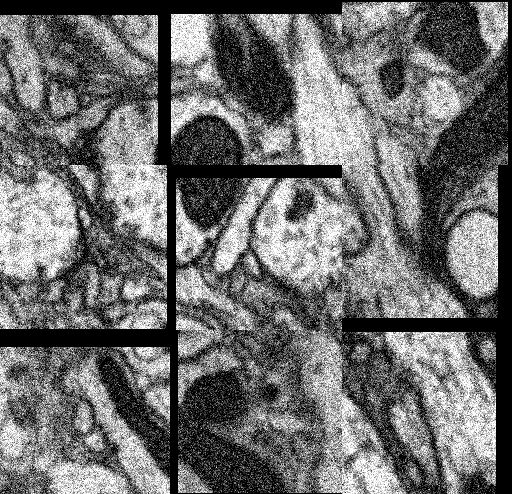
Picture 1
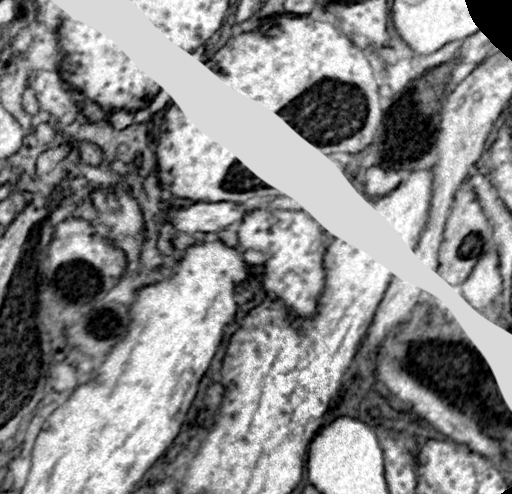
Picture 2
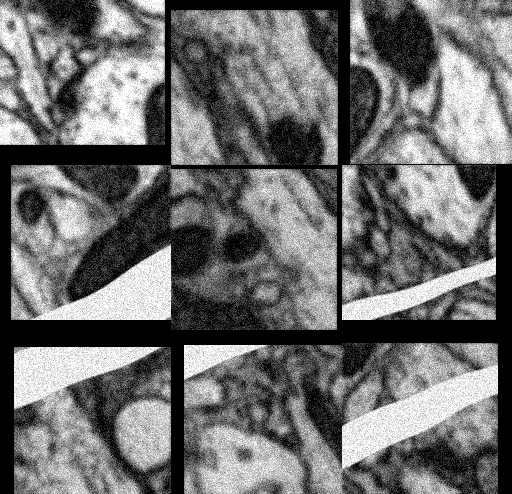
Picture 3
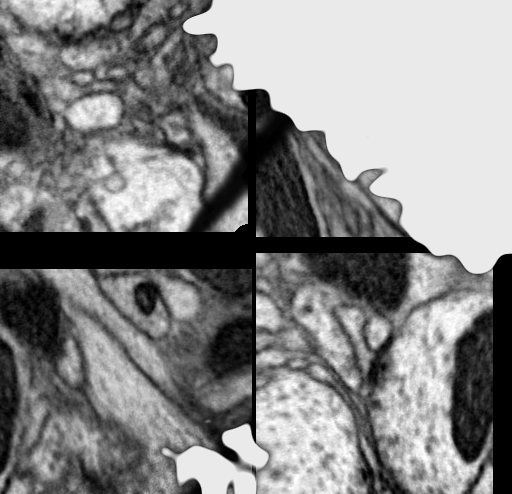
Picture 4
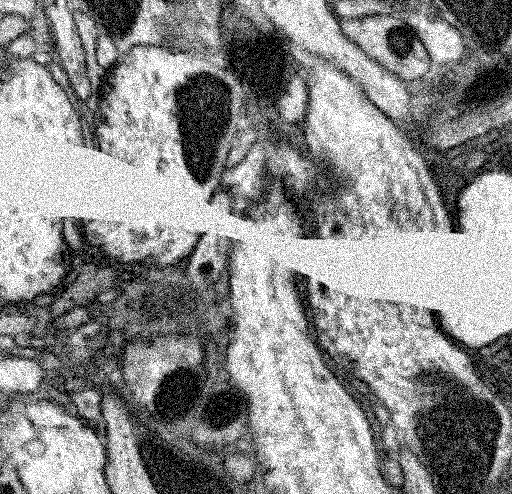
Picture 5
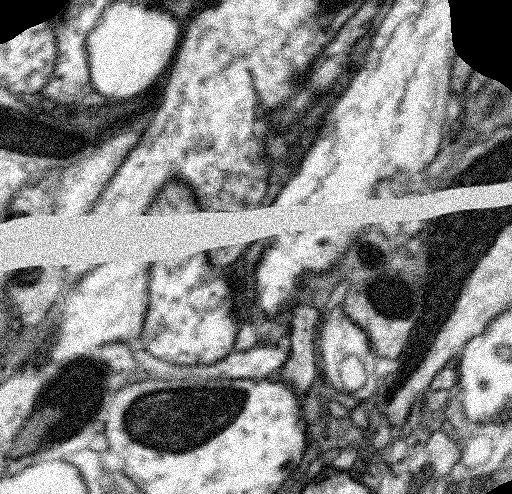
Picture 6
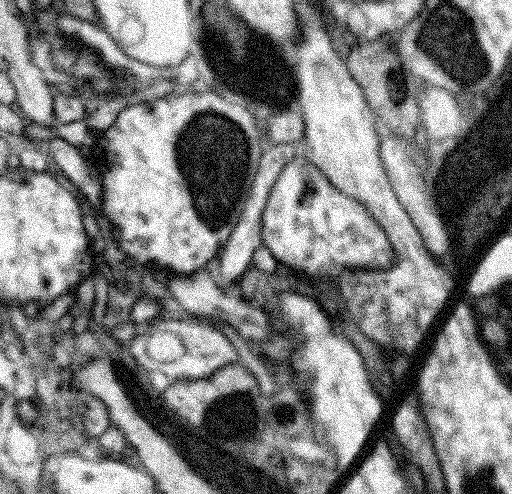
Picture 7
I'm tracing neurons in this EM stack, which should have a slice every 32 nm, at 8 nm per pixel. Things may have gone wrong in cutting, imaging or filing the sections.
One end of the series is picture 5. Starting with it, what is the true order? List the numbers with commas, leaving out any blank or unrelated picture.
5, 4, 2, 3, 6, 7, 1

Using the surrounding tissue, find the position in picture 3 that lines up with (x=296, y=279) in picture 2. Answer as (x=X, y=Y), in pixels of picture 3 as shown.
(x=470, y=413)

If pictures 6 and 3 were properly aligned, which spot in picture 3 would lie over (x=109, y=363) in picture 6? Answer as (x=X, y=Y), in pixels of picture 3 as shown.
(x=418, y=81)

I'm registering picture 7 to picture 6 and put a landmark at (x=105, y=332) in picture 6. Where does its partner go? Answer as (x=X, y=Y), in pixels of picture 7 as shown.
(x=319, y=129)

